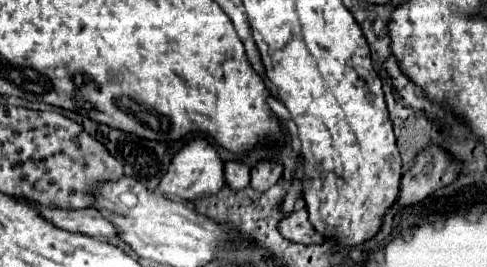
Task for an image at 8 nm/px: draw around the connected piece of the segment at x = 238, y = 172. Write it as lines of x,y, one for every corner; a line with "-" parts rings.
230,160
224,164
224,178
232,190
242,190
250,184
250,166

